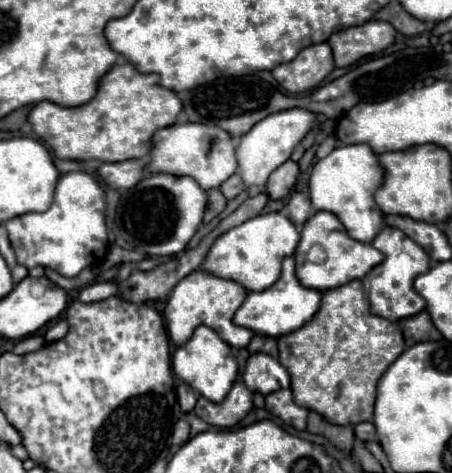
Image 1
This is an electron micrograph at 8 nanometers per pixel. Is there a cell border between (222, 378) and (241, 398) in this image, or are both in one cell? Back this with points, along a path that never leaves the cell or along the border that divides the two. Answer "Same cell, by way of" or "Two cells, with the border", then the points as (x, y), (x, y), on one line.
Two cells, with the border (199, 396), (204, 396), (207, 400), (216, 403), (222, 402), (227, 397), (227, 394), (230, 392), (230, 389), (234, 386), (234, 383), (241, 378)

